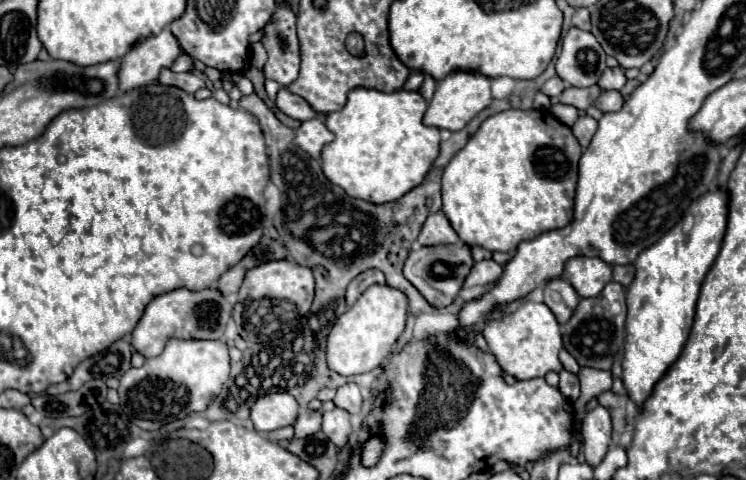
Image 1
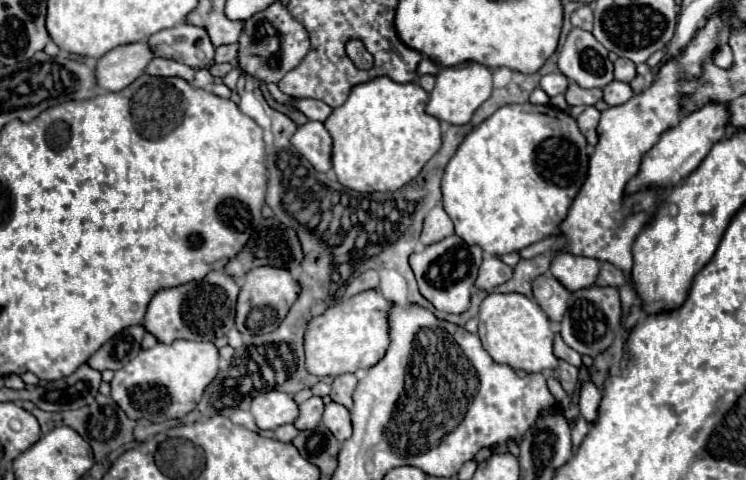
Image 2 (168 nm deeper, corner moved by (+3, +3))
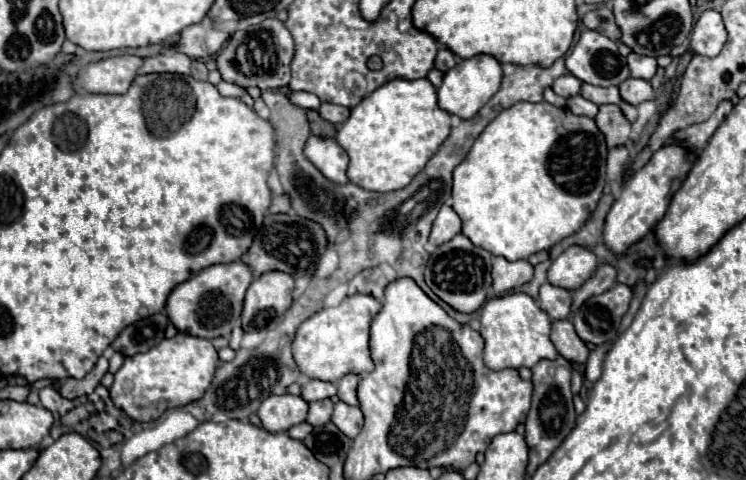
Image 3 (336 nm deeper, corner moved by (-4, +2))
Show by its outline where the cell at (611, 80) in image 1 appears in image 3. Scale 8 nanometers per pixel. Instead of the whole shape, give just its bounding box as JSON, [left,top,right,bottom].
[628,53,658,79]

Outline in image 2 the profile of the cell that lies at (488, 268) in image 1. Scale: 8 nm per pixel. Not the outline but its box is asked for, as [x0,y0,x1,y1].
[475,256,511,290]

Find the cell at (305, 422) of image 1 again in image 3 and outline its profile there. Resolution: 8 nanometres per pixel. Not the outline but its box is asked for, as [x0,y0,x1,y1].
[308,399,332,427]

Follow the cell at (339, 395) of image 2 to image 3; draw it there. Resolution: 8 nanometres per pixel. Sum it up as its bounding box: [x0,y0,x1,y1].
[338,375,358,405]

